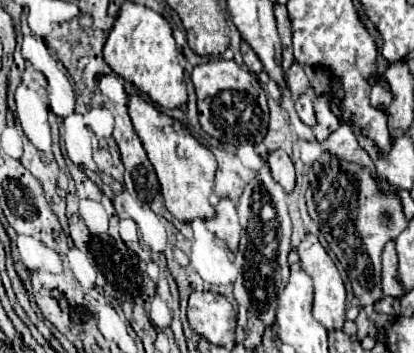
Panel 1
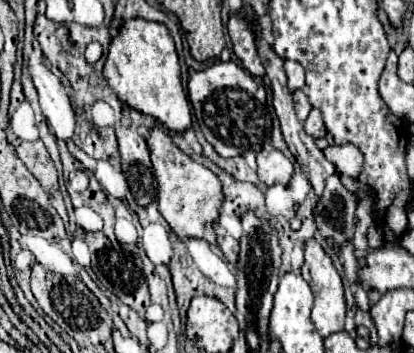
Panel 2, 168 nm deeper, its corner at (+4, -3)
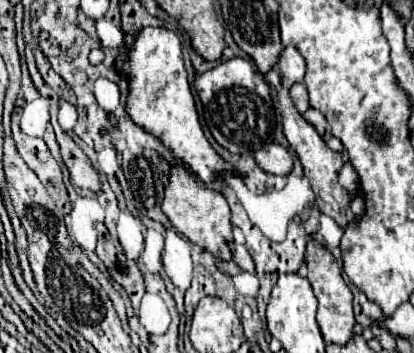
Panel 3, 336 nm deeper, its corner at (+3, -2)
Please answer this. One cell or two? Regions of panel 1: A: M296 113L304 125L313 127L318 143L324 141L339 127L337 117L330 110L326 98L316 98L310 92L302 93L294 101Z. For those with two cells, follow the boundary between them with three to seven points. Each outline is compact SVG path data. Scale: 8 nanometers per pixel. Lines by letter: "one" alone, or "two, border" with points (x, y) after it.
A: two, border (314, 97), (312, 99), (315, 114), (313, 126)

